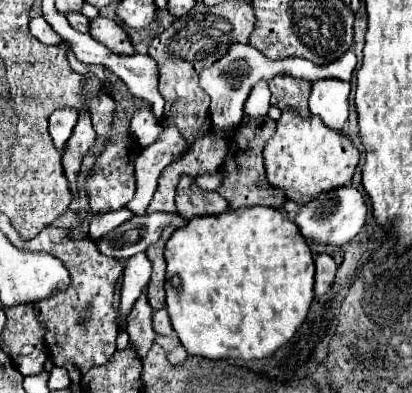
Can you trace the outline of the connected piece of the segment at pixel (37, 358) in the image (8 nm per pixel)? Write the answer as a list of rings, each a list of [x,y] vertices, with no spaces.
[[[39,345],[39,347],[35,347],[35,351],[33,351],[31,355],[17,357],[17,369],[19,369],[23,375],[35,375],[35,373],[41,373],[41,371],[43,371],[45,361],[47,361],[45,345]]]

